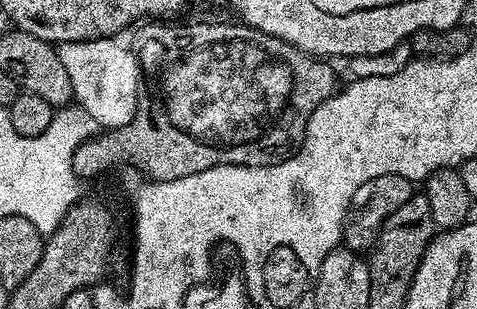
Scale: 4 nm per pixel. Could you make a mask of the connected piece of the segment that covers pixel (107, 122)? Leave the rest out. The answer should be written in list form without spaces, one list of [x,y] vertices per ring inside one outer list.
[[[95,38],[57,45],[58,57],[60,62],[64,62],[68,82],[72,82],[73,99],[77,107],[85,115],[87,112],[96,123],[103,124],[101,127],[106,130],[128,126],[134,121],[138,108],[138,57],[130,48],[128,50],[118,42],[114,38]]]

